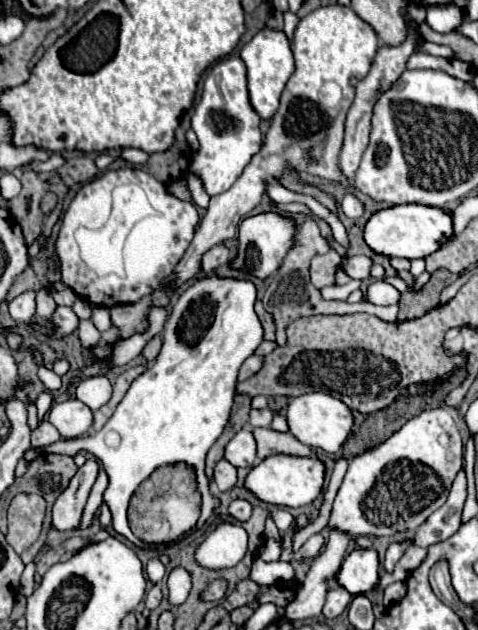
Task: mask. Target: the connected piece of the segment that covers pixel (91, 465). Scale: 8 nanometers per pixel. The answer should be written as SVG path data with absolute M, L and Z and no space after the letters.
M87 460L71 478L69 486L59 494L57 502L53 504L53 526L57 530L71 530L81 524L87 494L91 492L97 472L99 464L95 460Z

